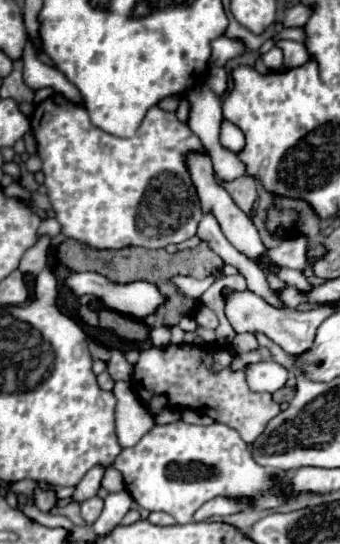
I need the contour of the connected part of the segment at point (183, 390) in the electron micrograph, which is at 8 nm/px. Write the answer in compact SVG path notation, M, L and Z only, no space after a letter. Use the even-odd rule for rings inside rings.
M168 345L150 347L140 353L134 365L132 383L142 405L156 415L164 407L188 407L212 417L218 423L230 425L246 443L252 443L266 427L266 423L280 413L280 405L272 401L270 393L254 393L248 389L244 369L212 373L214 347L196 345Z

